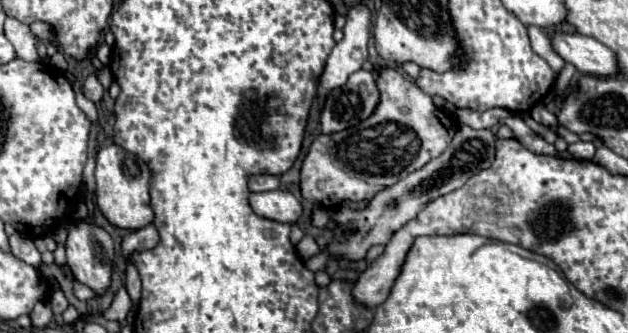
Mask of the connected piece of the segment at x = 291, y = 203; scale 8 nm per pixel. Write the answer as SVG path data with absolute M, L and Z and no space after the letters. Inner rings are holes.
M267 191L267 193L251 193L249 203L253 211L265 219L273 219L279 223L295 223L303 215L303 205L289 191Z

